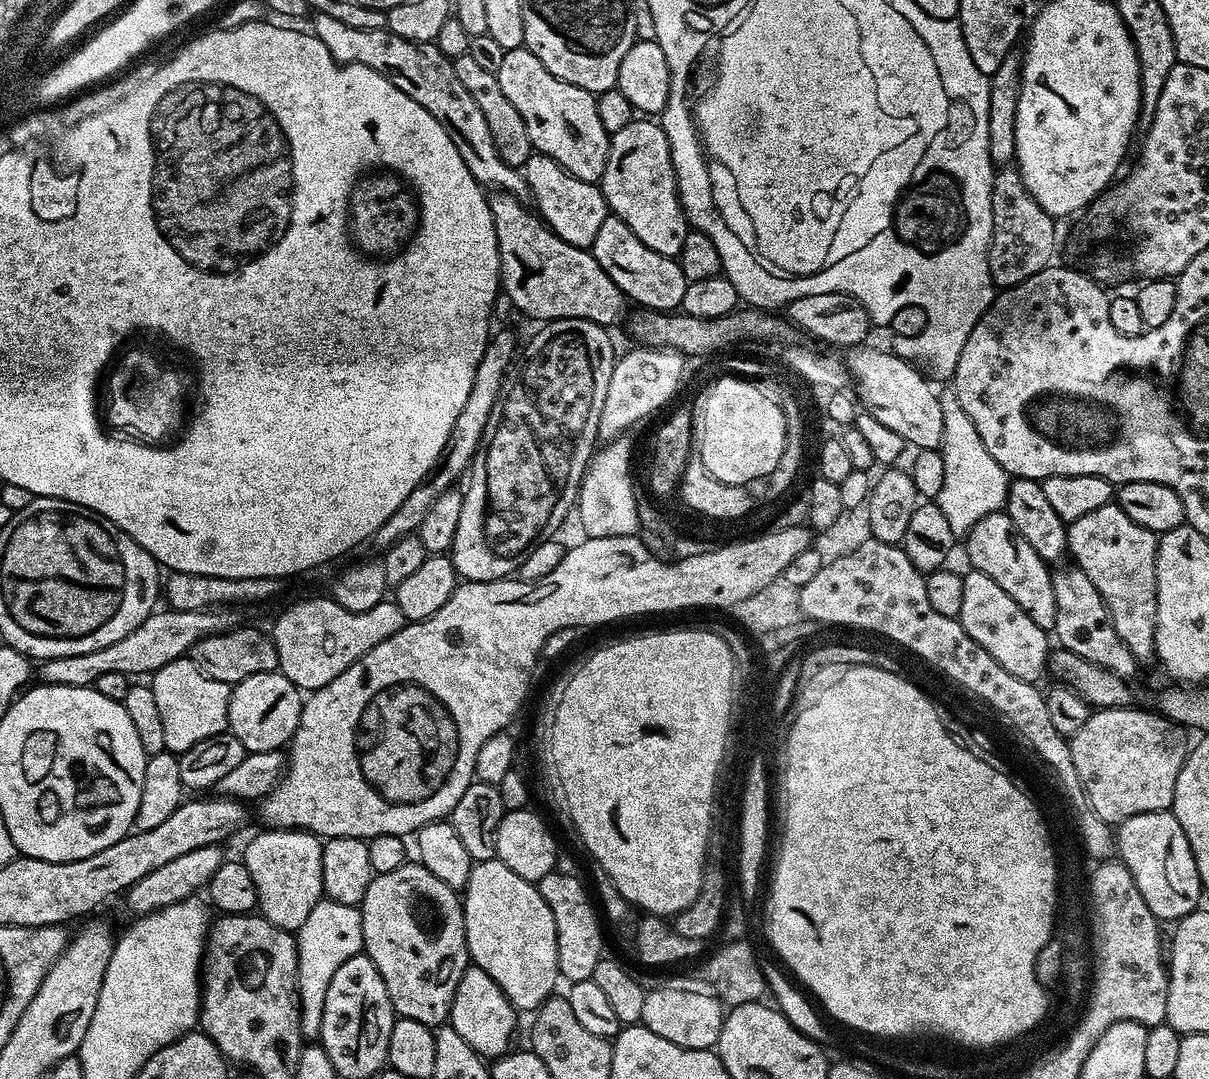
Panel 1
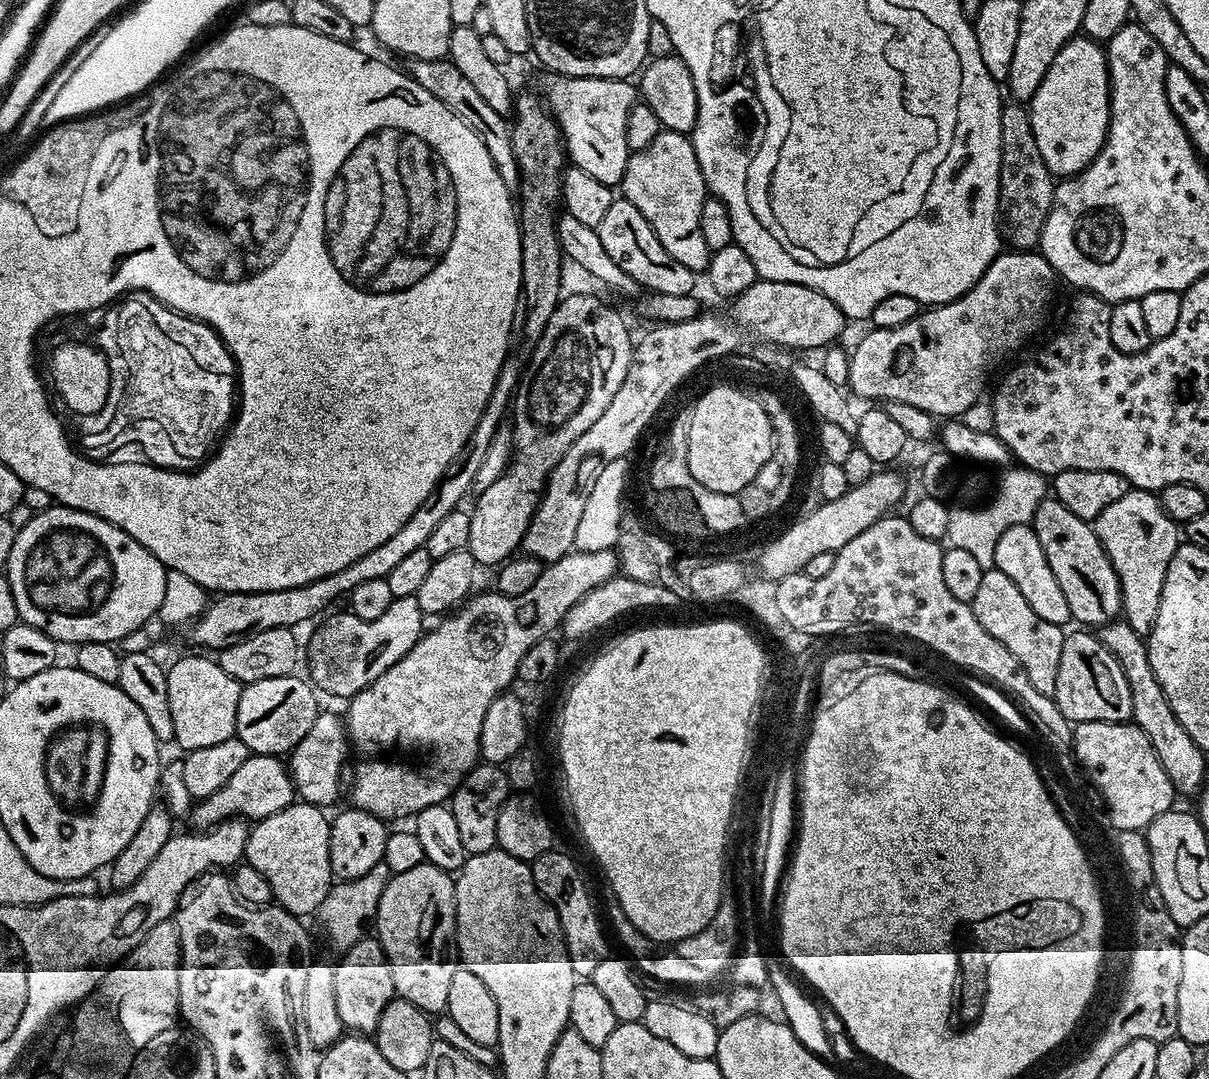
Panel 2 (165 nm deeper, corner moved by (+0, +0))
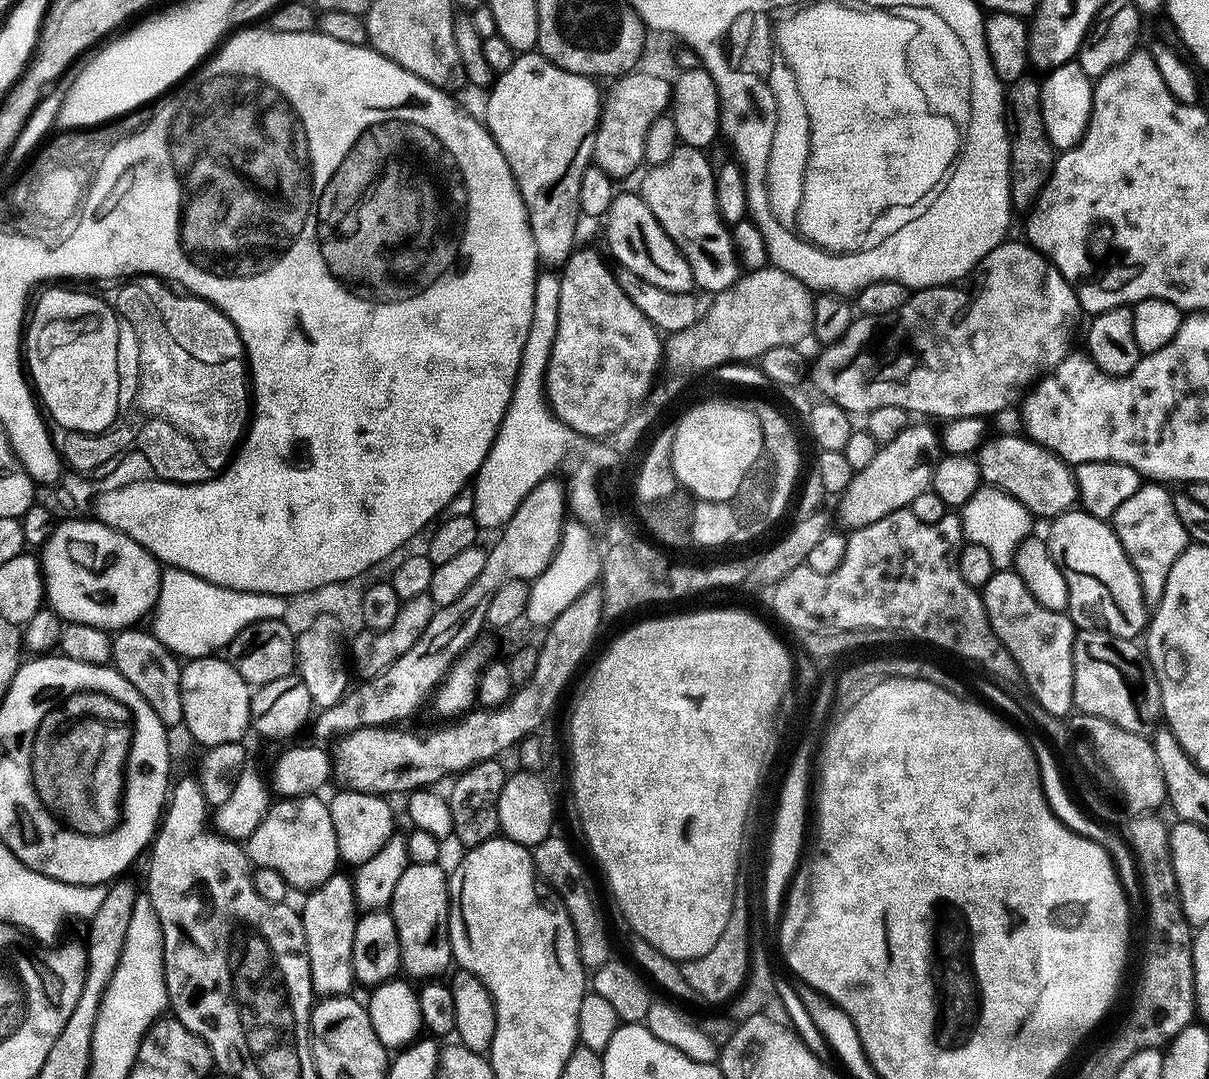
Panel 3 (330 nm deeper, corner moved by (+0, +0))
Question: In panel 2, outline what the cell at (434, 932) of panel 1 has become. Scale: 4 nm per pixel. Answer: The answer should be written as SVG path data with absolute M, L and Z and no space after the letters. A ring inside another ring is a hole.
M427 862L403 874L389 875L386 890L378 898L374 936L388 959L396 996L414 1002L423 1012L443 1013L458 967L455 879Z

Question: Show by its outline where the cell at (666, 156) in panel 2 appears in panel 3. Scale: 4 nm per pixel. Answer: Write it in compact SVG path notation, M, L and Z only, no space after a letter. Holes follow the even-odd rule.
M682 146L674 150L674 154L667 162L651 165L644 176L642 195L646 206L650 206L650 214L658 218L662 230L678 246L678 250L686 258L690 270L694 274L694 285L697 289L705 288L708 294L724 292L735 280L742 275L742 261L736 251L736 244L732 240L732 229L724 223L720 216L716 201L716 174L714 164L707 160L705 153L698 148Z

